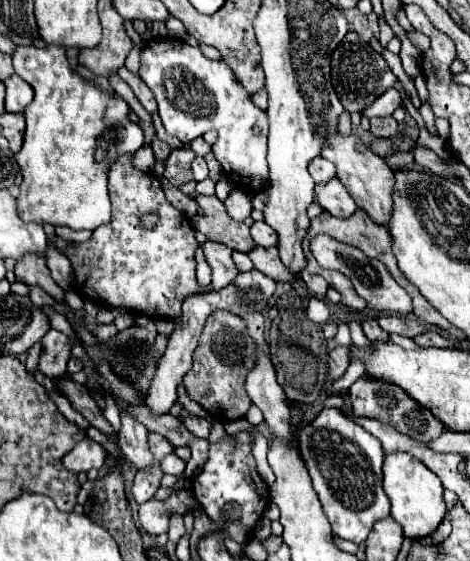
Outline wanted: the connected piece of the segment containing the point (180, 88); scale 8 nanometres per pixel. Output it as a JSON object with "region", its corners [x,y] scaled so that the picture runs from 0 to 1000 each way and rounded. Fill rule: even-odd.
{"region":[[[323,70],[302,84],[294,134],[328,166],[336,201],[362,241],[379,244],[387,255],[404,255],[409,241],[421,244],[443,230],[460,230],[460,283],[489,323],[532,344],[562,337],[570,323],[570,209],[540,187],[536,173],[511,155],[502,134],[477,109],[438,105],[421,84],[404,84],[383,70]],[[536,226],[553,226],[545,248],[536,248]]]}

